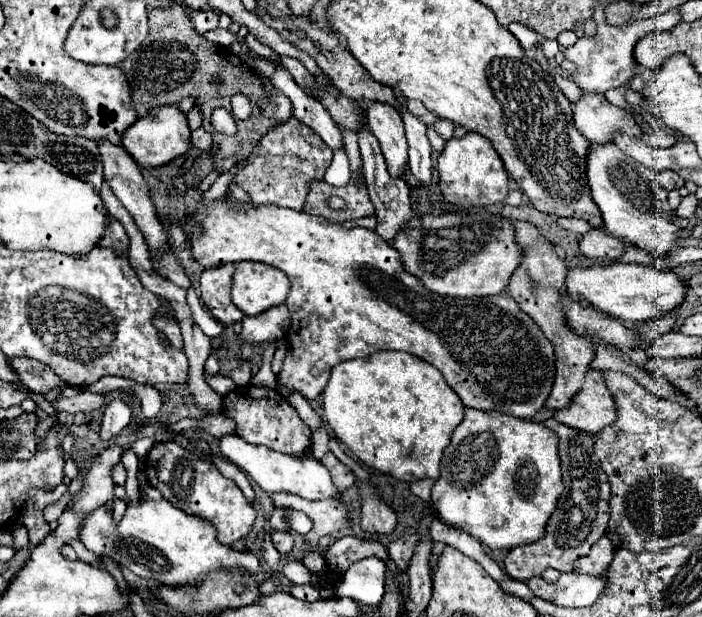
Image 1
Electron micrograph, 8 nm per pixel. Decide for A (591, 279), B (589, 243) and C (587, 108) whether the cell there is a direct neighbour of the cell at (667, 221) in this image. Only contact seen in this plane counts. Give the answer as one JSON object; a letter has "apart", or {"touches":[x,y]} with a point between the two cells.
{"A":{"touches":[660,269]},"B":{"touches":[613,236]},"C":{"touches":[600,143]}}

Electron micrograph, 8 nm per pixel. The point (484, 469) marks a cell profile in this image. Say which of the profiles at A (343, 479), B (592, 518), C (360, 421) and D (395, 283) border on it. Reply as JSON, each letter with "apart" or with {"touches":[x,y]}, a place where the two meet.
{"A":"apart","B":{"touches":[561,492]},"C":{"touches":[449,443]},"D":{"touches":[498,411]}}

